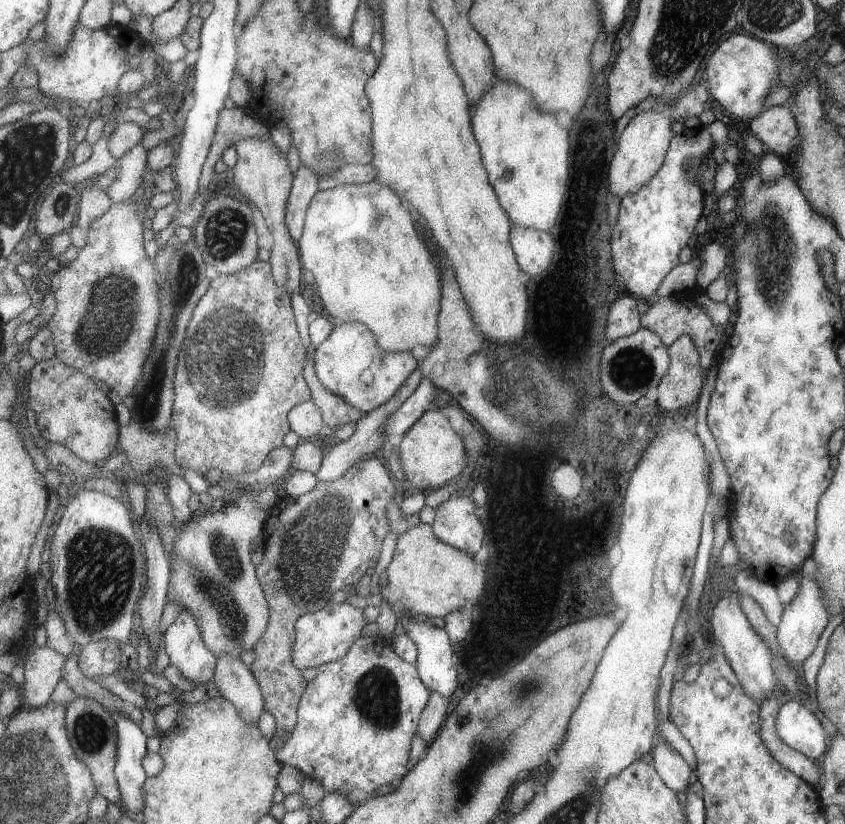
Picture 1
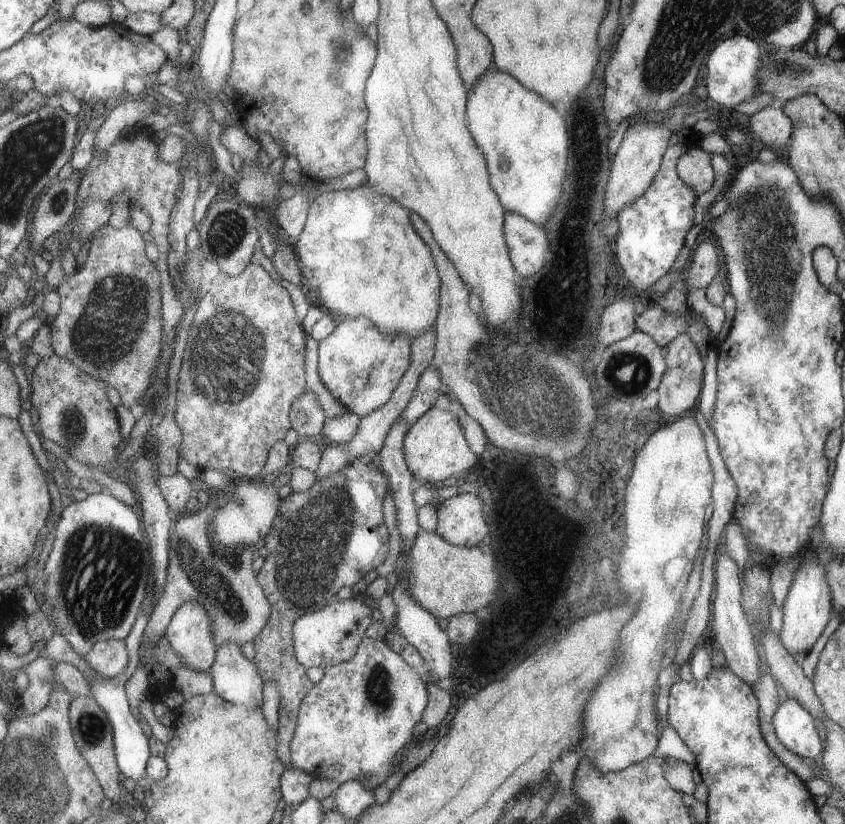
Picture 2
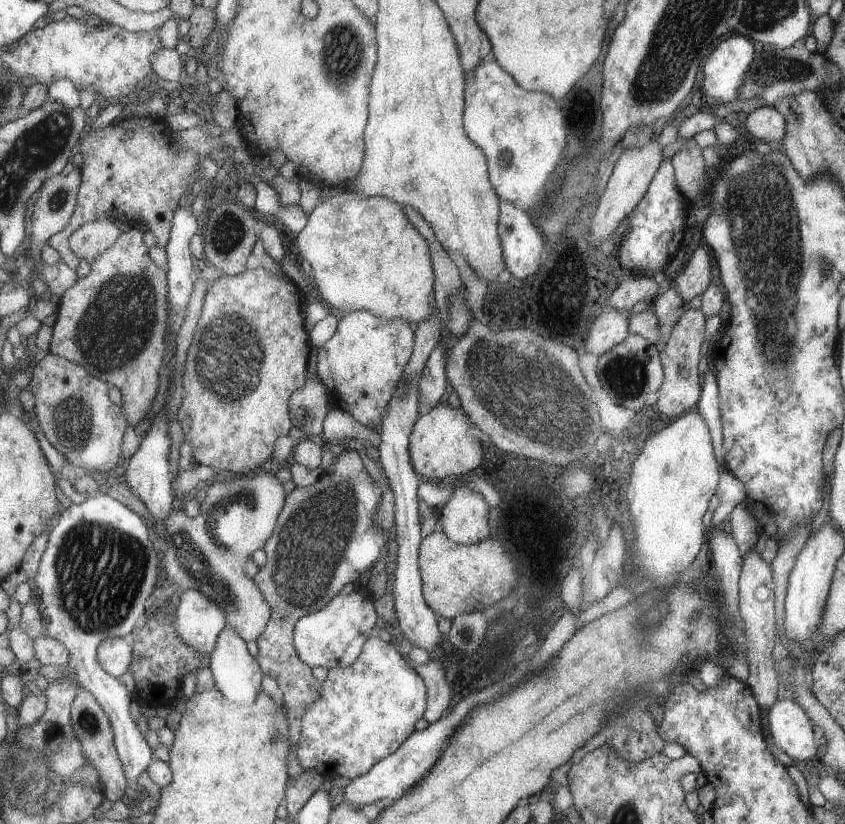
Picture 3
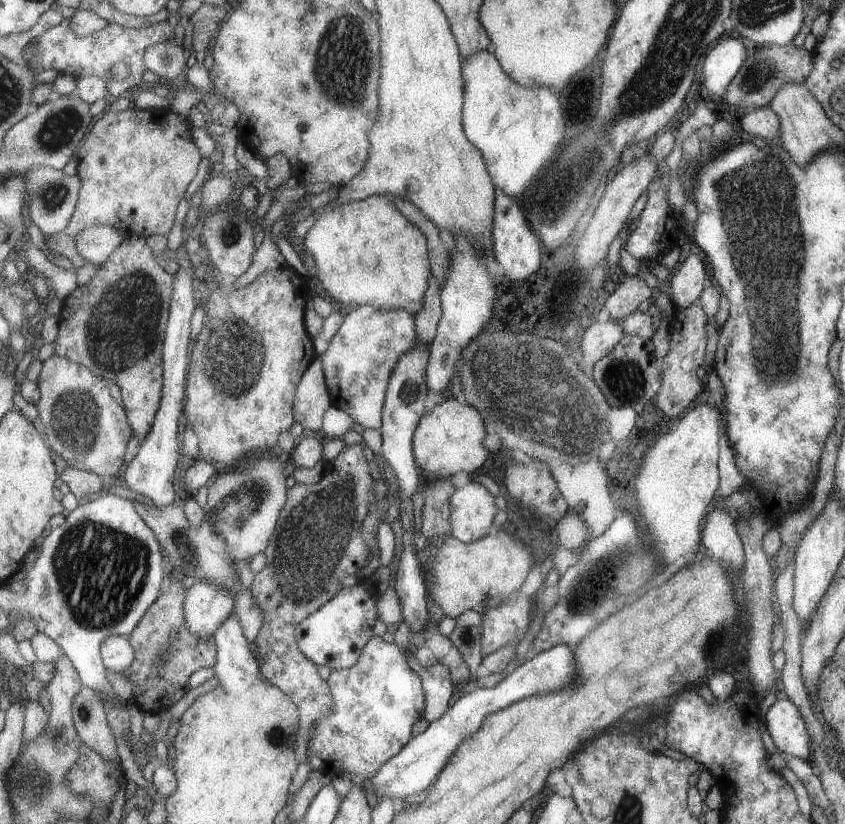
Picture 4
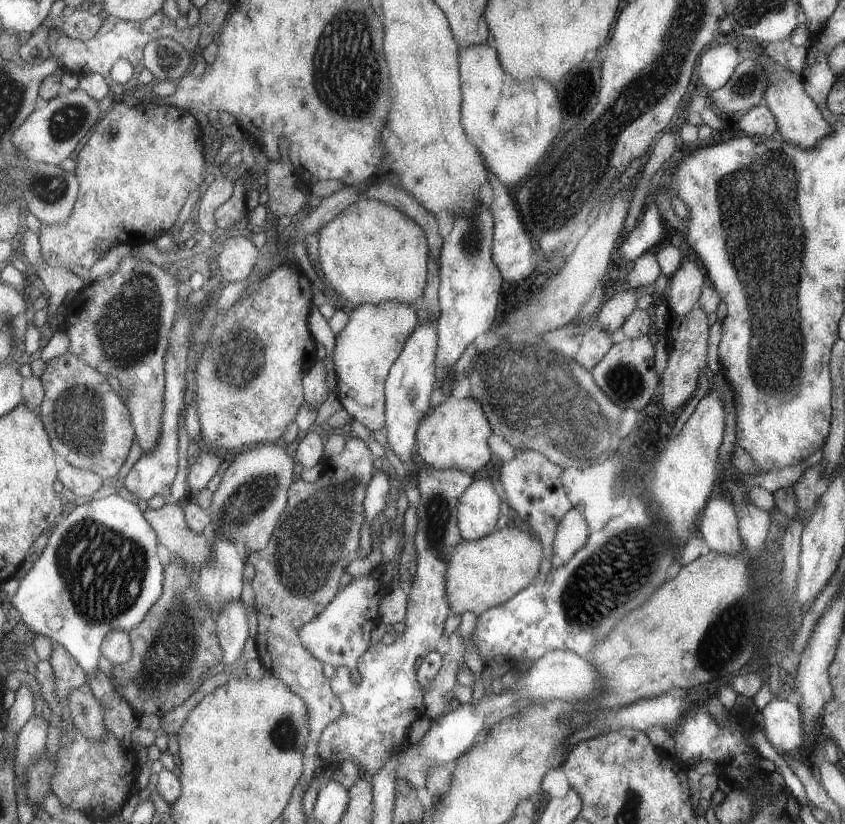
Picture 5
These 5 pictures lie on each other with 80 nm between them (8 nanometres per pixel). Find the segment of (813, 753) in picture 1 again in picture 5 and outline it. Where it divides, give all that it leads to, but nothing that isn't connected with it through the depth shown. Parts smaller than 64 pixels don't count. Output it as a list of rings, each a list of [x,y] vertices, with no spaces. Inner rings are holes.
[[[772,699],[758,712],[758,722],[765,739],[776,752],[799,752],[804,748],[806,733],[803,732],[803,720],[795,703]]]

